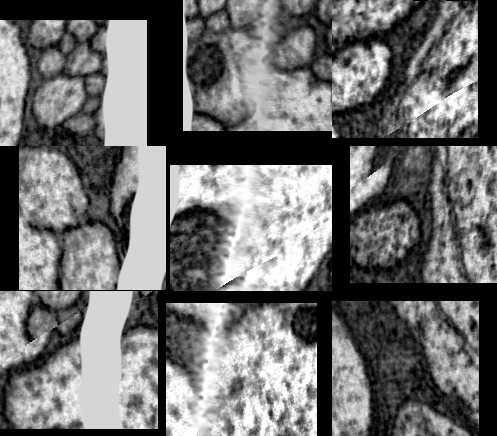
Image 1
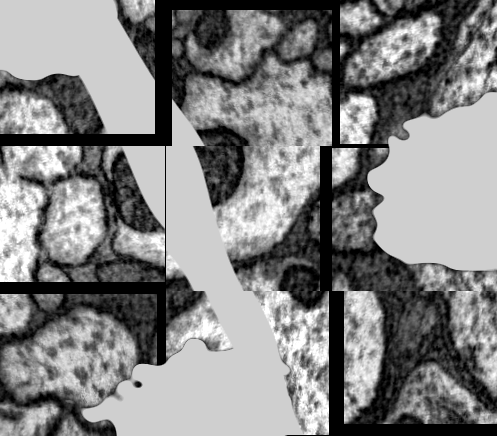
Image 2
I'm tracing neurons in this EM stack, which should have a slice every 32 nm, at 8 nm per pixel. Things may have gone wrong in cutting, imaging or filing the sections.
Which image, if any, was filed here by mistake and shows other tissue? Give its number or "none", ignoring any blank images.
none

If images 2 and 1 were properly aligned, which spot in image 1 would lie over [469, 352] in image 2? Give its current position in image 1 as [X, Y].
[454, 392]

